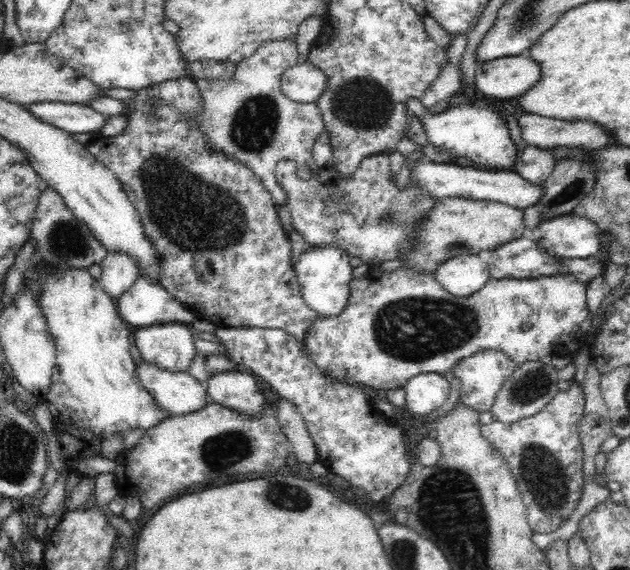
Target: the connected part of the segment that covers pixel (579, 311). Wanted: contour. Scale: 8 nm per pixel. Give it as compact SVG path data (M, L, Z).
M397 268L395 271L379 273L379 277L371 278L369 275L361 276L361 279L352 279L349 288L349 299L346 306L339 315L322 316L318 315L308 329L305 337L305 347L303 354L313 360L321 370L336 379L351 379L363 385L369 385L373 389L397 389L403 387L409 379L417 377L419 374L439 374L449 376L451 369L465 357L485 351L485 349L496 349L508 355L516 365L521 365L527 361L539 361L545 355L573 355L581 347L581 339L587 337L593 331L593 317L596 312L591 312L587 306L586 283L577 280L571 273L551 275L551 277L537 277L537 279L489 279L483 289L476 291L469 297L455 297L435 279L433 273L418 273L416 269Z

